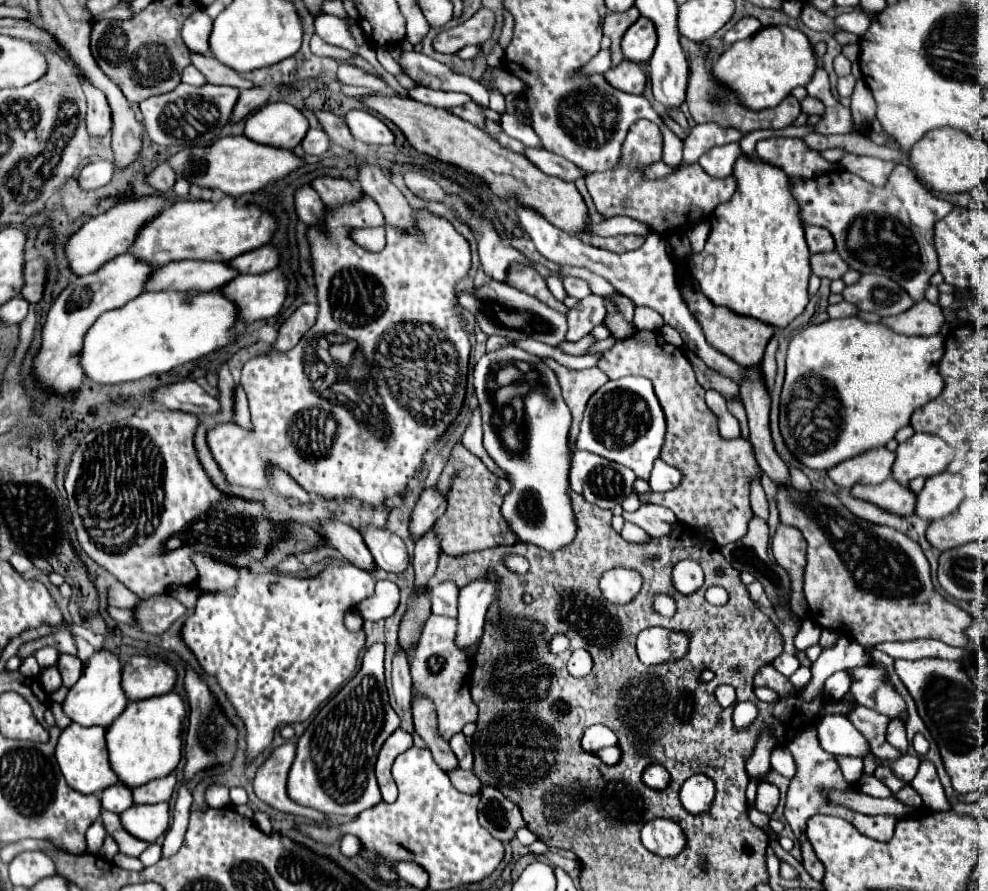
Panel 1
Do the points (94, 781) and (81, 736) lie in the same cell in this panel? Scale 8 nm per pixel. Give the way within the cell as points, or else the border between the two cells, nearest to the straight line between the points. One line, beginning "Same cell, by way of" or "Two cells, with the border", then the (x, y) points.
Same cell, by way of (87, 745)

